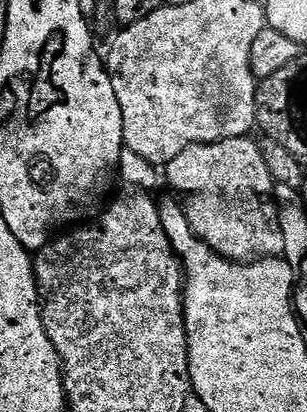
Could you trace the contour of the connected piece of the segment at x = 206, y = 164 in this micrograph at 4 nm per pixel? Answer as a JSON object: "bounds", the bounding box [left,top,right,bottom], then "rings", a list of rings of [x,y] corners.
{"bounds":[163,136,285,264],"rings":[[[246,136],[195,144],[191,148],[183,148],[183,152],[179,152],[179,156],[168,162],[163,170],[167,182],[173,185],[174,195],[189,194],[183,198],[183,209],[189,218],[189,226],[197,233],[197,237],[202,238],[217,254],[231,259],[235,264],[256,262],[258,258],[279,258],[285,252],[283,228],[279,226],[275,183],[266,161],[263,160],[260,141],[252,142],[253,140]]]}

